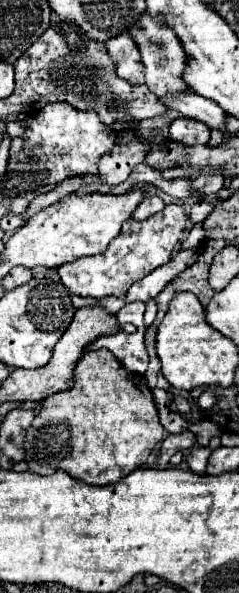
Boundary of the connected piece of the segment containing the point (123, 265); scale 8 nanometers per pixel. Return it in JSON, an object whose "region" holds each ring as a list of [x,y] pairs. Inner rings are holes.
{"region":[[[169,204],[155,216],[137,222],[129,218],[125,222],[125,228],[121,234],[109,244],[109,248],[97,256],[85,256],[75,262],[69,262],[61,266],[59,276],[61,282],[67,286],[67,290],[75,296],[83,298],[105,298],[105,296],[125,296],[129,286],[147,274],[151,274],[155,268],[167,264],[171,260],[171,254],[177,246],[177,242],[183,240],[187,230],[187,214],[179,204]],[[169,250],[169,256],[167,256]]]}

